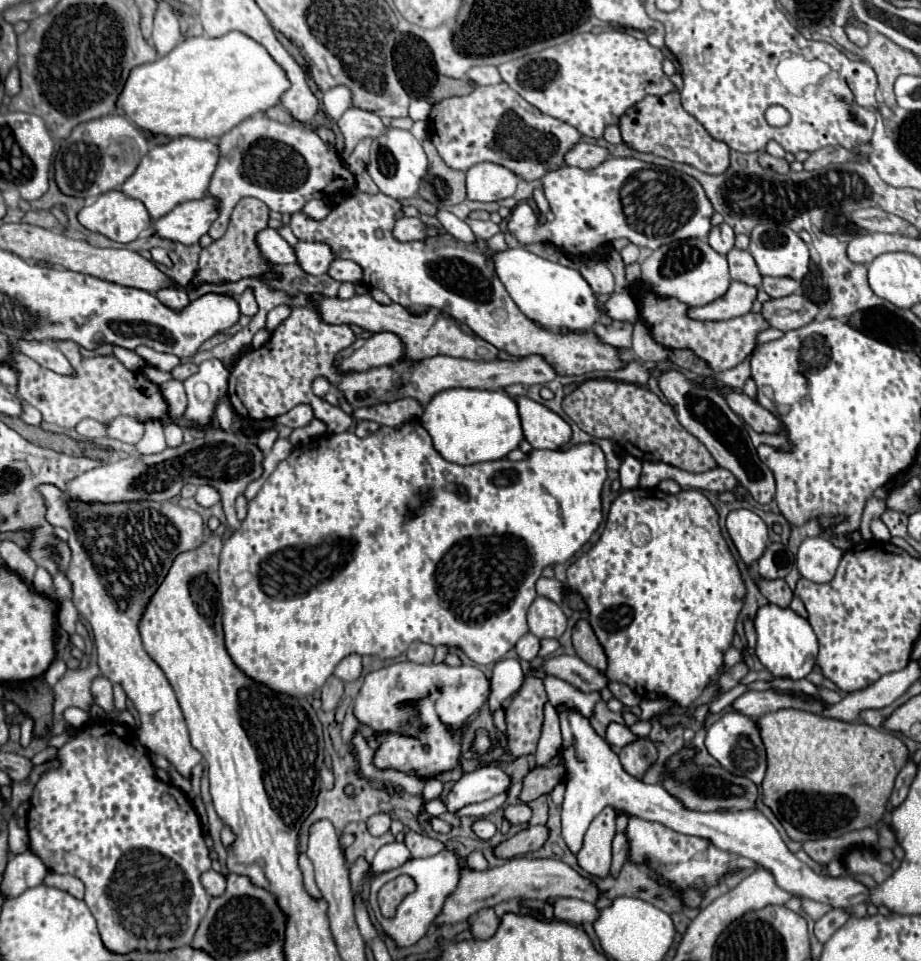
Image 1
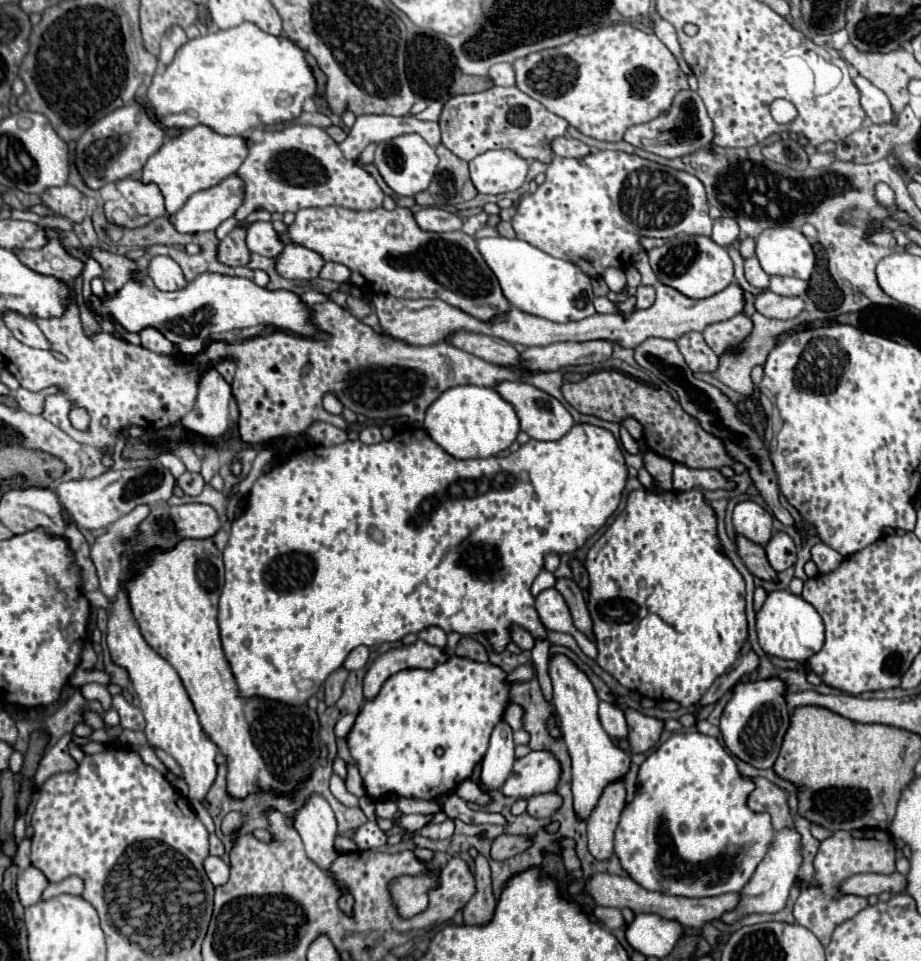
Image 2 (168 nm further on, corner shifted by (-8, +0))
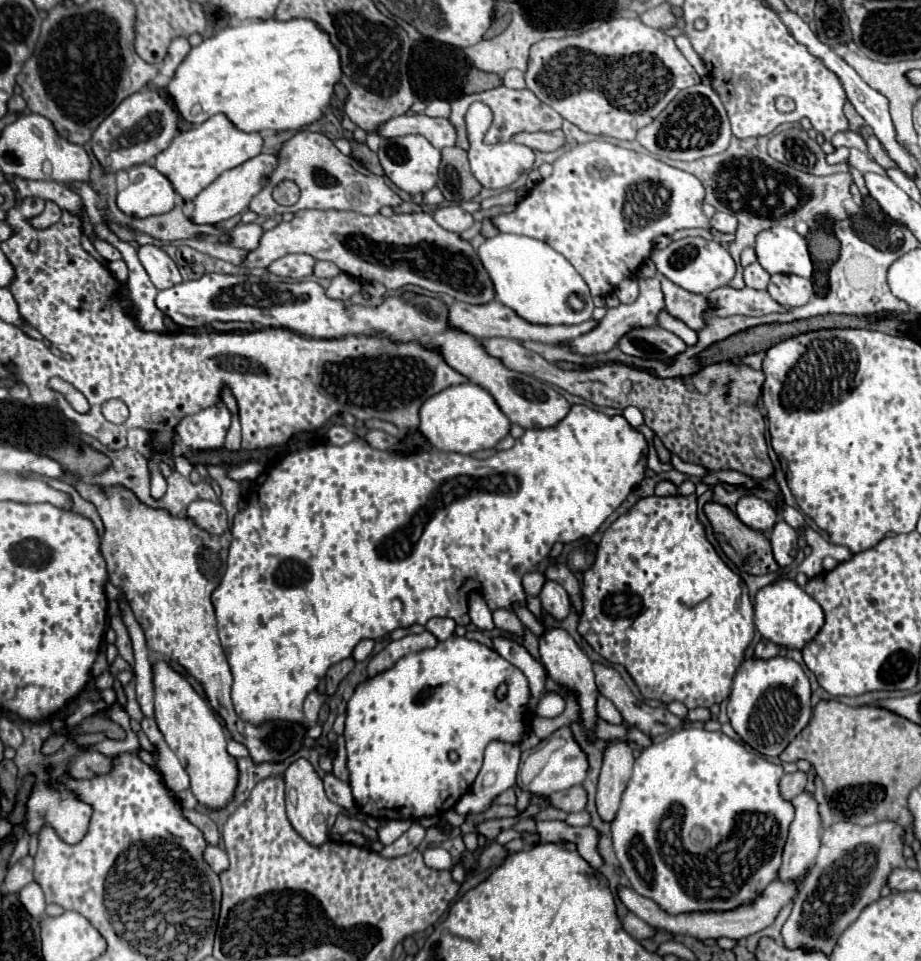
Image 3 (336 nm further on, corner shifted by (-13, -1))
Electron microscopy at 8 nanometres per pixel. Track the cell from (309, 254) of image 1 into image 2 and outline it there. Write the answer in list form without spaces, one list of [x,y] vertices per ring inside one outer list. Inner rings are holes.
[[[295,242],[287,244],[281,256],[277,258],[277,272],[283,278],[313,280],[319,276],[321,266],[325,266],[325,260],[321,258],[321,254],[305,246],[297,246]]]

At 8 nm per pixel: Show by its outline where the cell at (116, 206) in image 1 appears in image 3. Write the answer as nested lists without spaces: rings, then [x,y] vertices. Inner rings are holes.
[[[142,163],[130,169],[130,185],[118,193],[118,207],[130,217],[150,217],[176,205],[172,183],[154,165]]]

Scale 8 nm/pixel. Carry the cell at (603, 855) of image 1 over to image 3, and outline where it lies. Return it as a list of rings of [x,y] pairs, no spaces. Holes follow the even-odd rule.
[[[610,741],[604,749],[604,761],[596,793],[596,807],[604,821],[612,821],[616,817],[620,797],[632,775],[632,765],[634,755],[630,745],[626,741]]]

